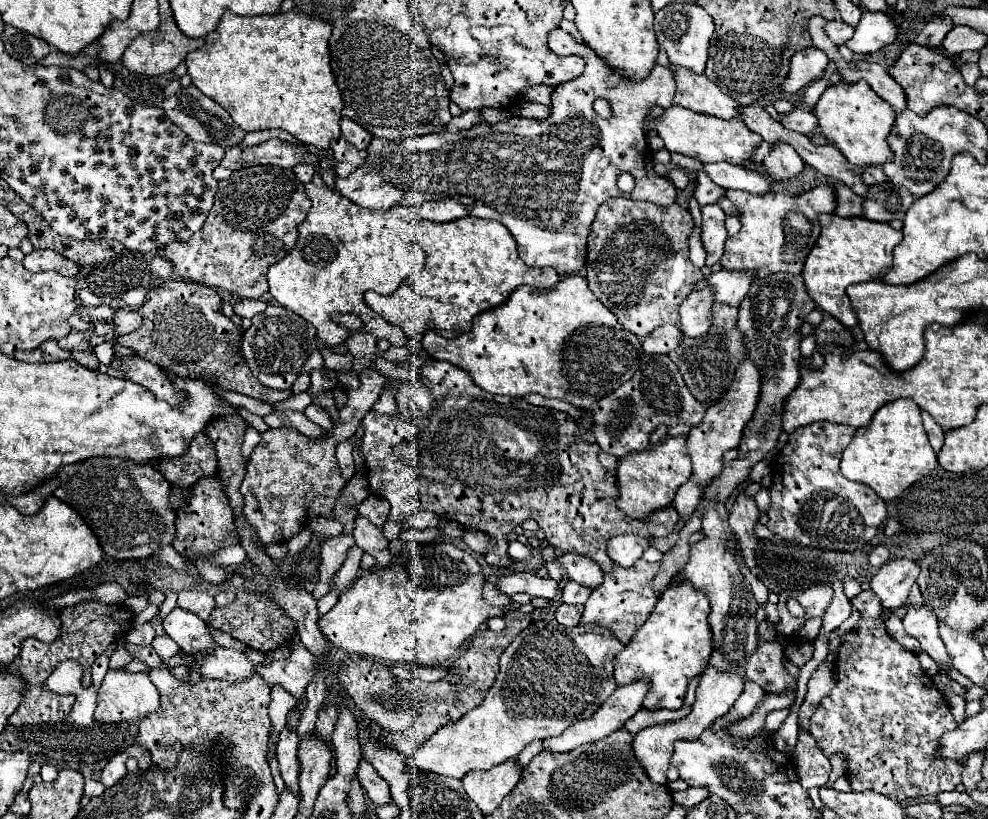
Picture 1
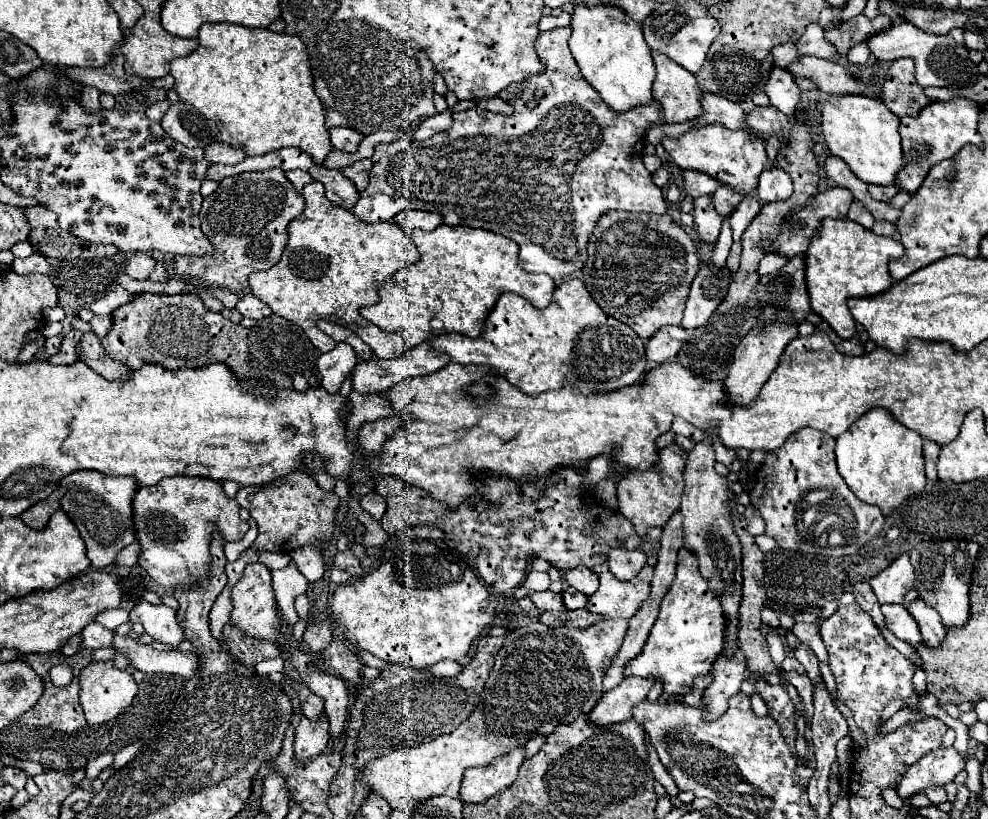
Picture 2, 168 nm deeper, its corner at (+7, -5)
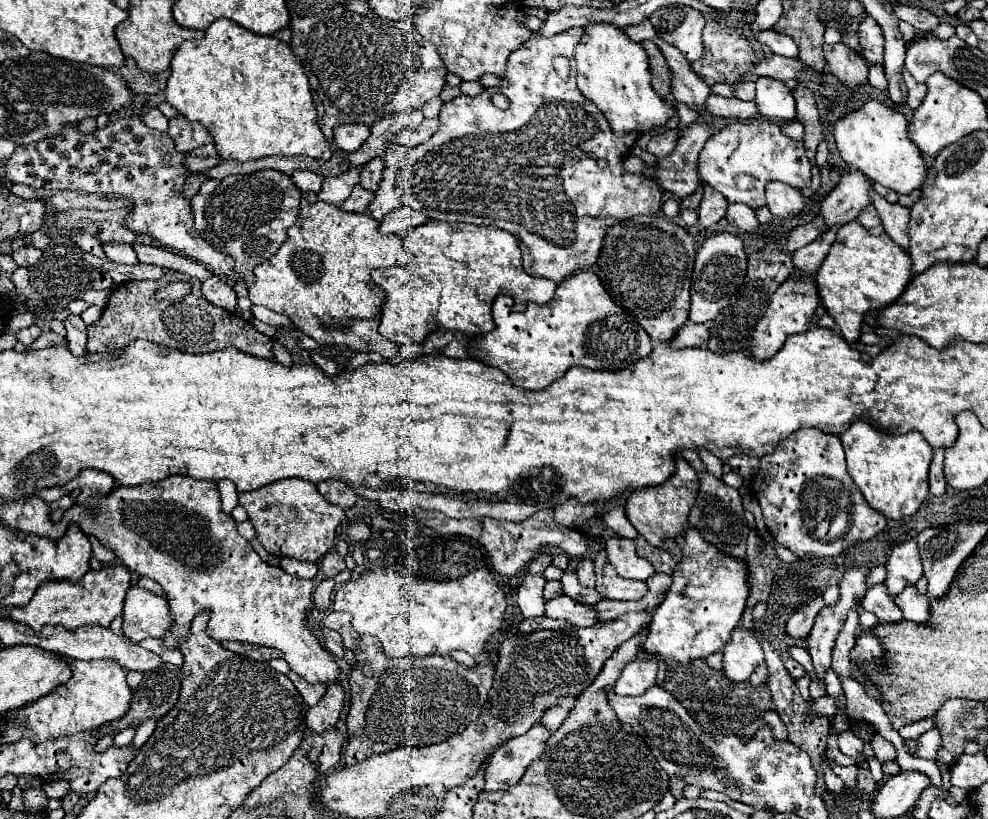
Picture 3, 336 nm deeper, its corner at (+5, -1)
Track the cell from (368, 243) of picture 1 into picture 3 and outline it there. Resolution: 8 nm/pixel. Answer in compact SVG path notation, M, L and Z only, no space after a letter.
M303 197L299 217L295 225L287 231L289 233L287 241L279 247L279 251L271 259L267 259L255 269L255 283L249 287L251 303L287 315L295 327L299 327L303 333L307 333L321 345L347 345L353 351L365 351L365 353L377 351L387 359L395 357L399 347L395 343L389 343L385 337L381 337L377 327L373 327L373 321L379 321L381 305L386 294L373 285L369 273L379 267L403 265L409 257L403 249L401 237L381 235L377 231L377 225L379 223L371 215L345 213L340 207L321 203L321 199L317 199L315 205L309 205L307 199Z

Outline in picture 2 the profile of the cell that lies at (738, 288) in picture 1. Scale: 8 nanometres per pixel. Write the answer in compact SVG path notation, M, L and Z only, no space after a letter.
M767 253L761 263L759 263L759 271L757 275L767 275L767 273L773 273L777 269L781 269L783 265L787 263L787 259L783 255L775 255L775 253Z

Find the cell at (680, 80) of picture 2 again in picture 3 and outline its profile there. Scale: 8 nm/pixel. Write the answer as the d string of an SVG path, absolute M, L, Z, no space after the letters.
M641 41L647 57L649 57L649 69L651 69L651 87L665 99L669 99L671 95L671 73L667 69L667 63L665 63L665 57L663 53L659 51L657 45L653 45L653 41Z

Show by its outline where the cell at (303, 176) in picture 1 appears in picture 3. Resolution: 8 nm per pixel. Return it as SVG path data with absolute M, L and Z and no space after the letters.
M295 171L291 181L305 193L305 191L315 191L319 193L321 191L321 183L323 183L323 177L313 173L313 171Z

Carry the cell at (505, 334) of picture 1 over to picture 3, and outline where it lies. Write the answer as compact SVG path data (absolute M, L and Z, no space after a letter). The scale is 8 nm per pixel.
M581 271L557 285L555 297L545 303L527 303L525 311L513 309L515 301L497 295L493 303L495 329L473 341L471 357L499 367L517 387L541 391L561 379L569 367L617 371L633 365L653 351L651 337L605 291L599 275Z

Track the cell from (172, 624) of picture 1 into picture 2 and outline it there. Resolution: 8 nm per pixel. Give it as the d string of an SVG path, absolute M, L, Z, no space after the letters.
M147 601L137 603L129 613L131 623L141 623L145 631L159 643L179 647L185 641L183 625L177 619L177 611L167 605L151 605Z

